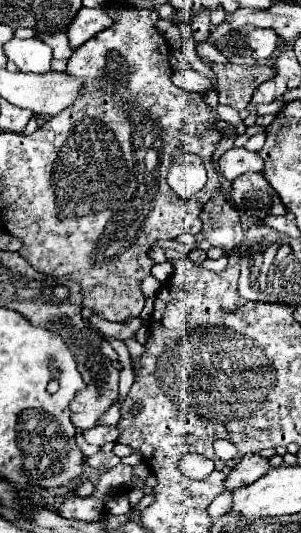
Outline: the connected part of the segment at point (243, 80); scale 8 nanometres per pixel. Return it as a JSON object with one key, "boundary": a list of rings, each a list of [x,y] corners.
{"boundary":[[[214,64],[214,74],[218,78],[220,104],[244,110],[250,104],[254,90],[274,78],[272,66],[238,66],[238,64]]]}

